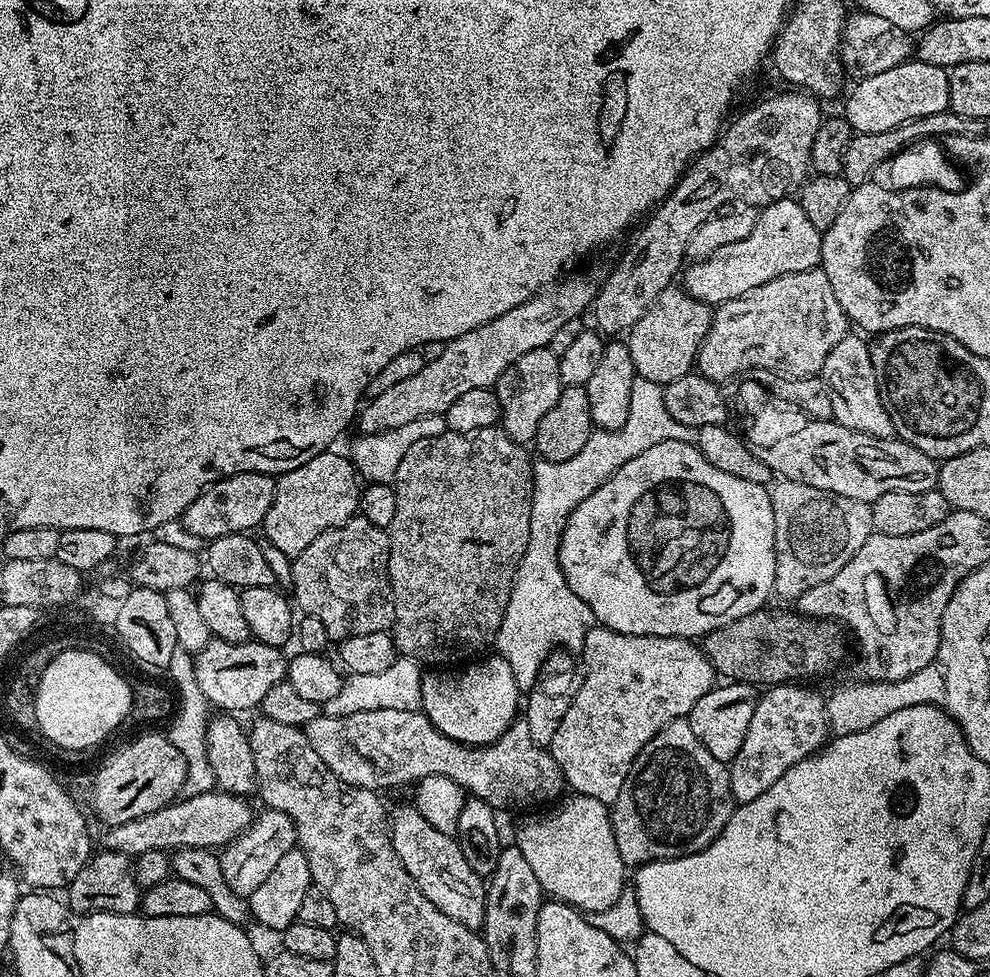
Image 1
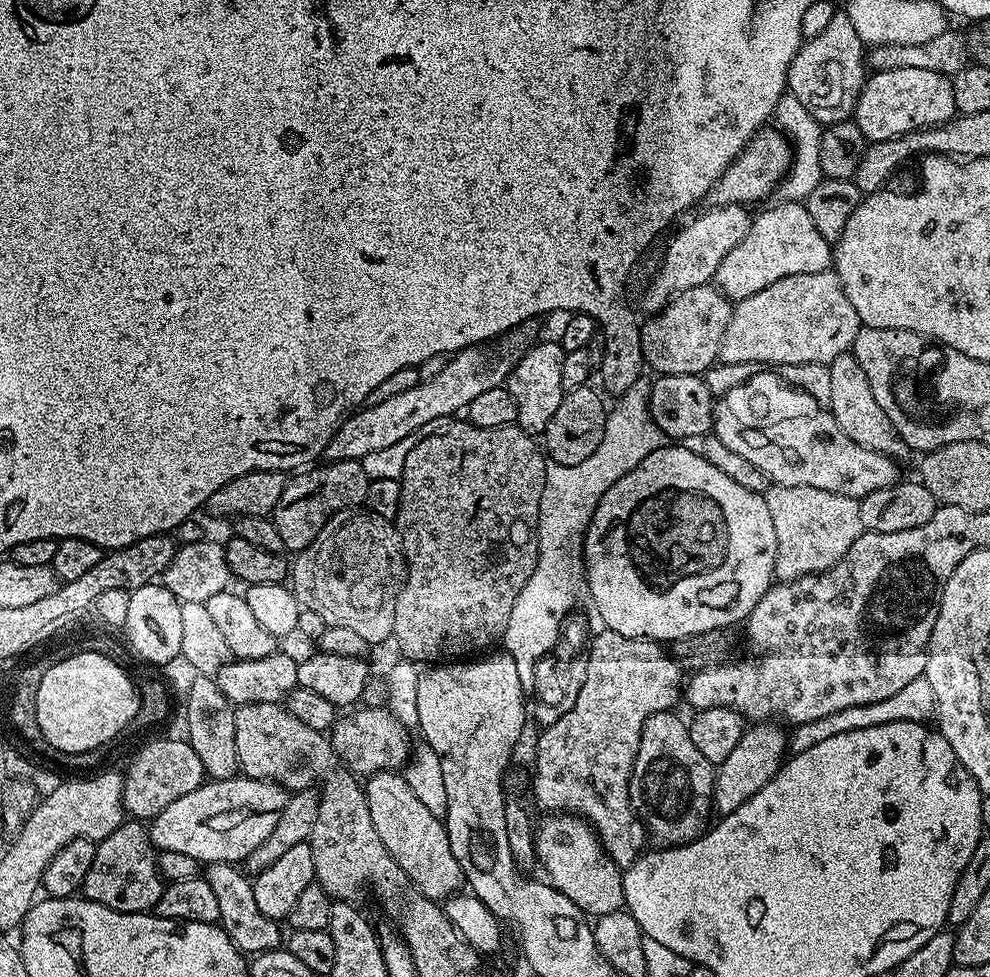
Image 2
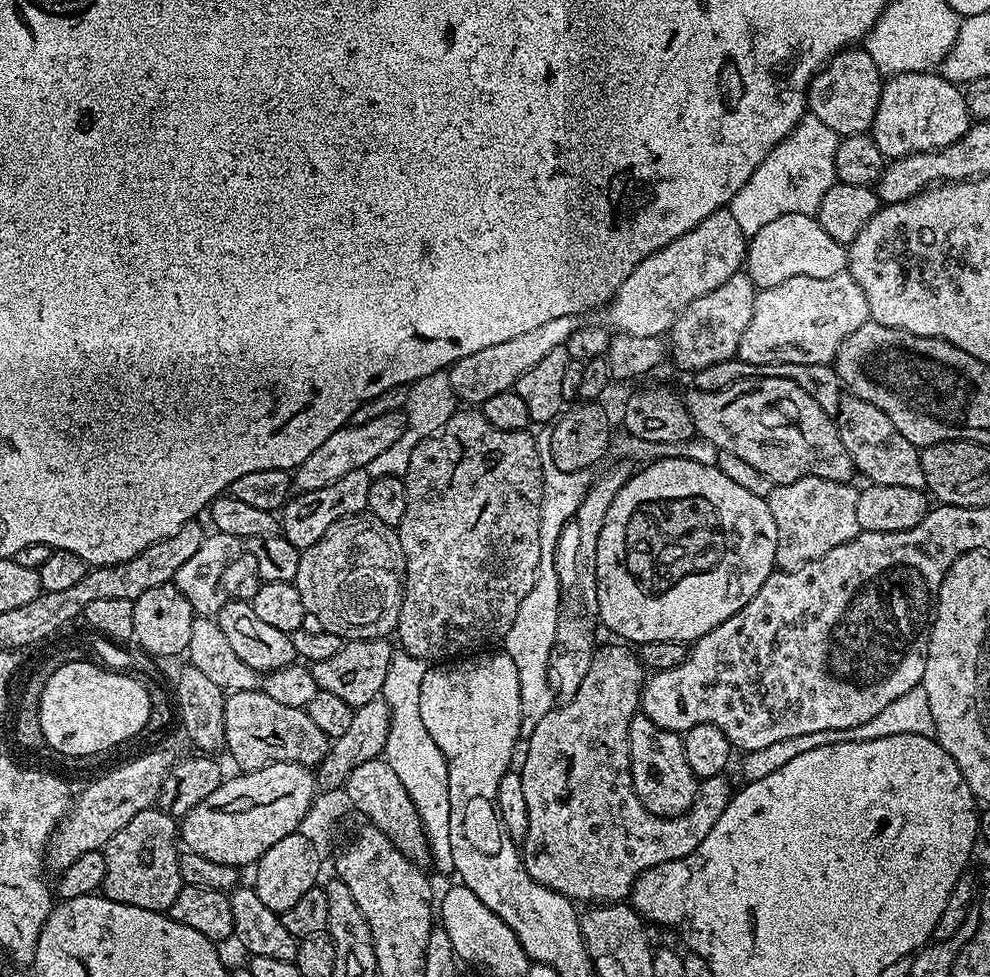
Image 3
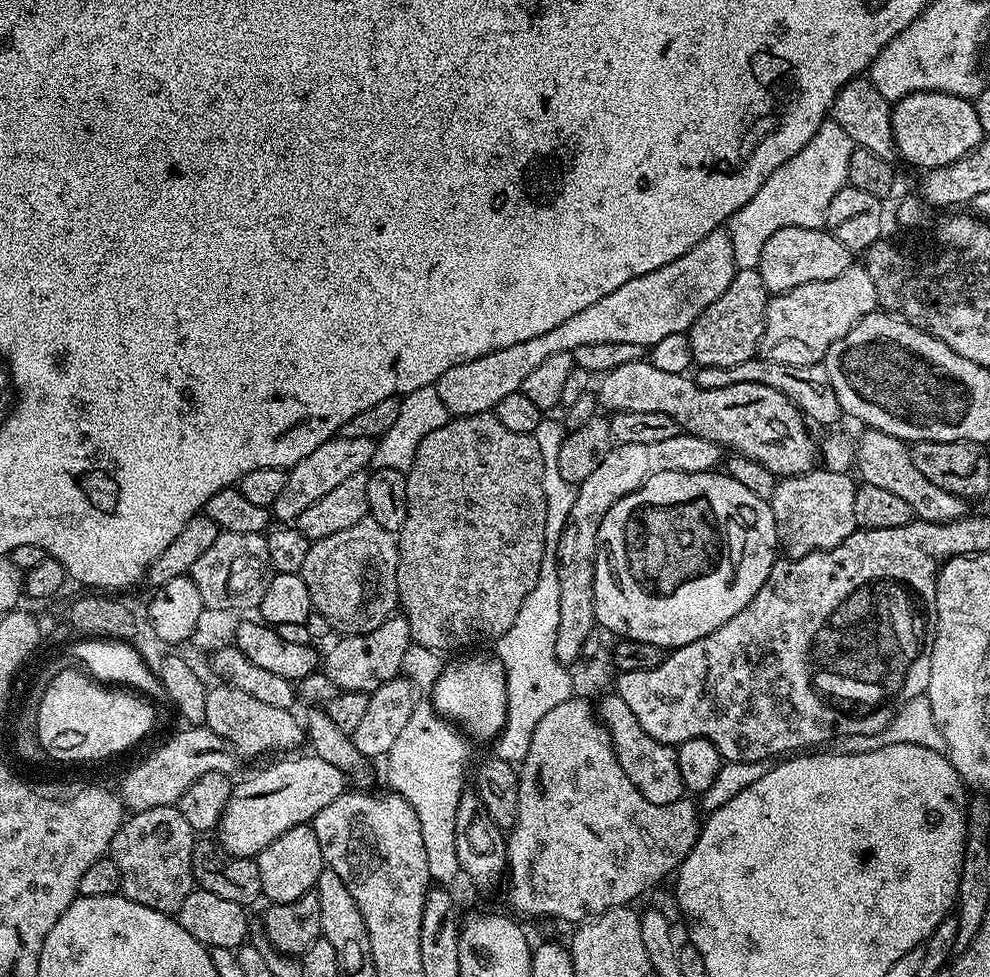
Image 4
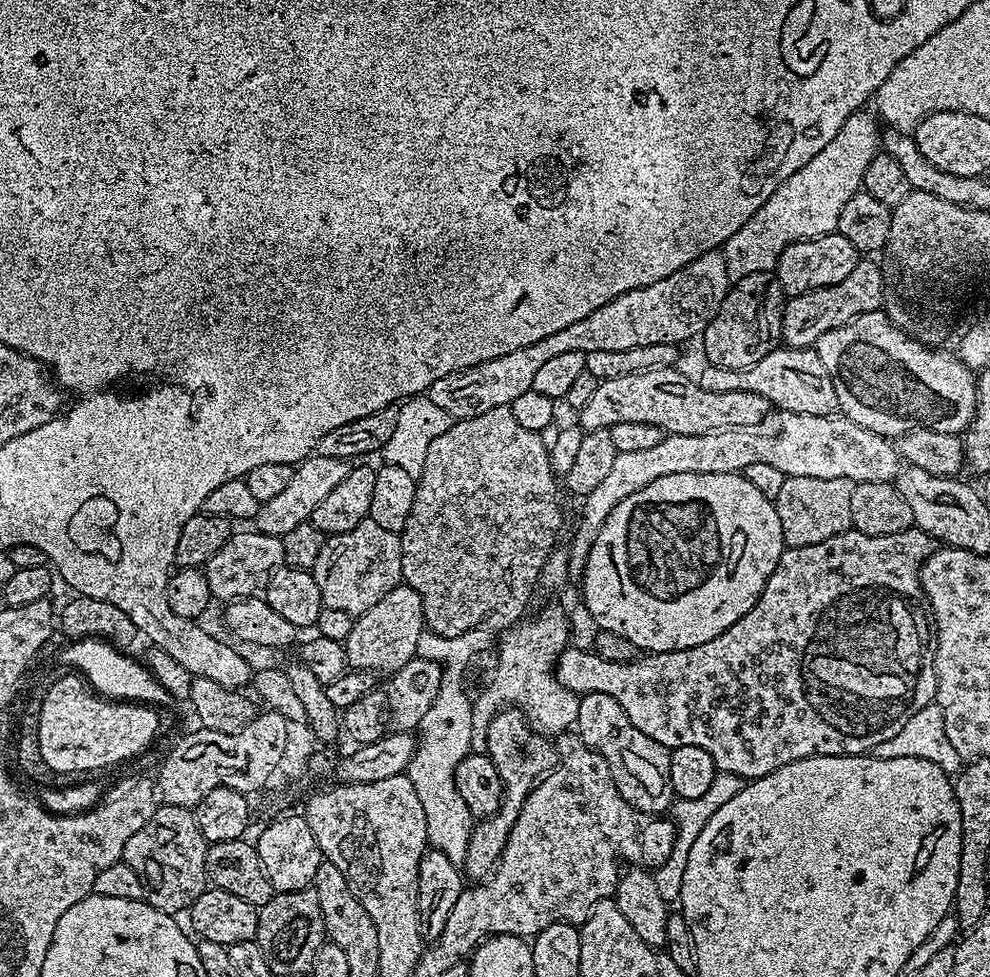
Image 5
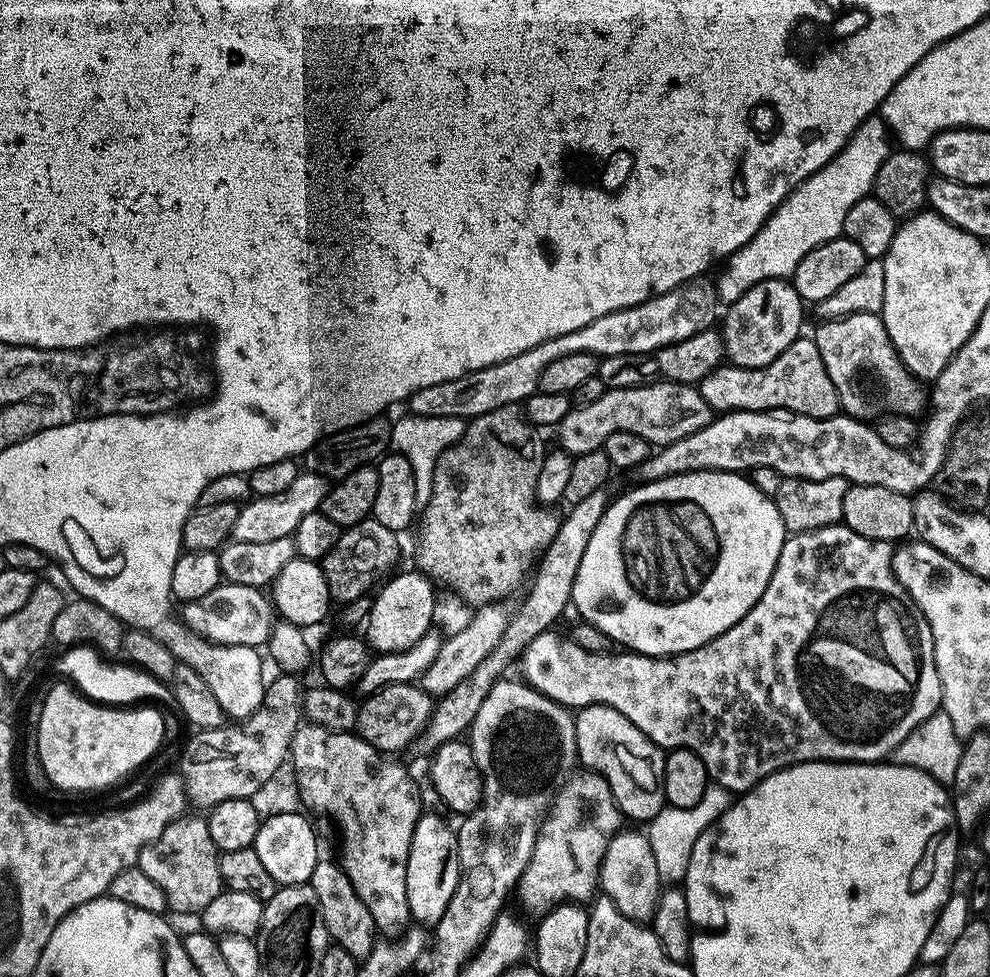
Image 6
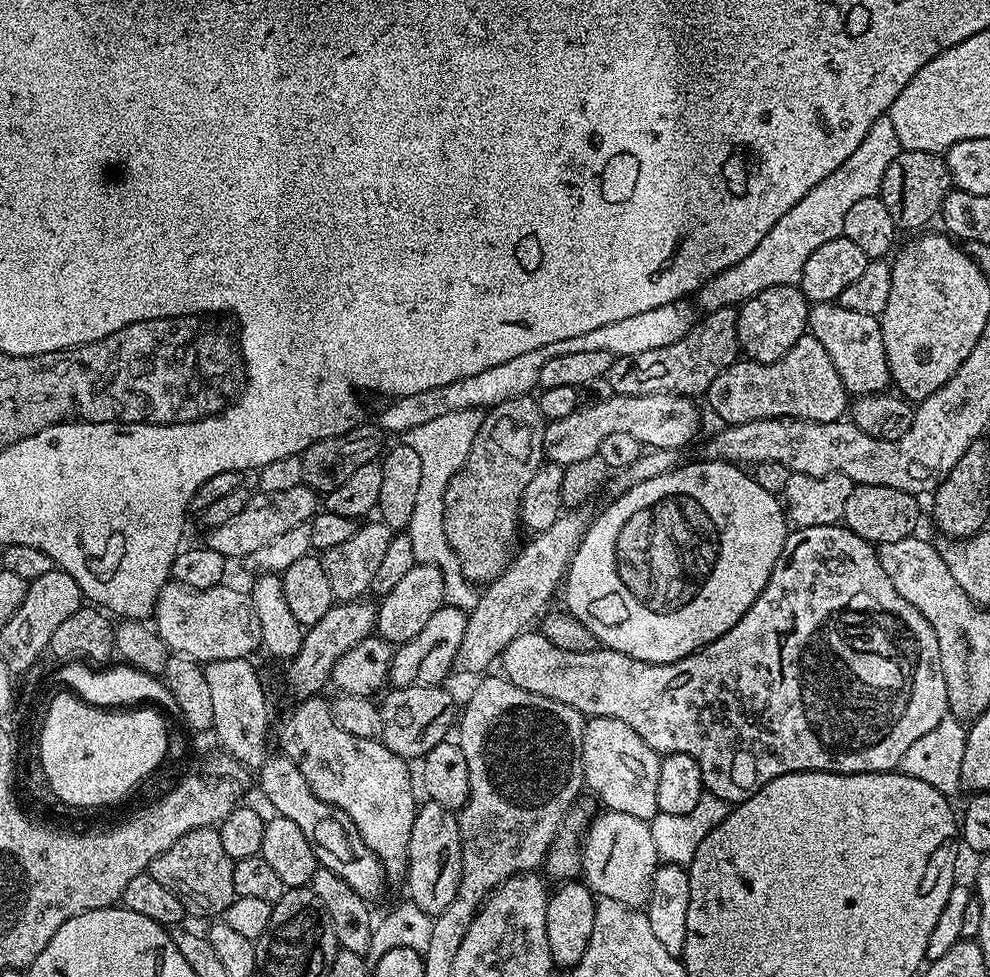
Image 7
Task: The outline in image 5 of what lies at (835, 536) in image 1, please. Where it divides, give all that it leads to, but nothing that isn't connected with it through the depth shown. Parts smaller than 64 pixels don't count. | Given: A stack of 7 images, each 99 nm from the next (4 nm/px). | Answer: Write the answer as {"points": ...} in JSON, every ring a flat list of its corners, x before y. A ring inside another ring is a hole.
{"points":[[786,476,782,482,782,490,778,490,774,501,778,510,778,522,782,522,782,538,785,545,789,548,814,546,818,542,826,542,826,538,834,538,834,534,849,531,852,528,852,486,853,481,846,478]]}

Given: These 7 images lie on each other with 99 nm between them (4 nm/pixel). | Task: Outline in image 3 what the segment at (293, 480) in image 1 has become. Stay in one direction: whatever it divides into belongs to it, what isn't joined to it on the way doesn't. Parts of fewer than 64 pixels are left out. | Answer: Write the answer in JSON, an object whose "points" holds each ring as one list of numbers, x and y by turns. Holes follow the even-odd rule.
{"points":[[355,468,350,470,350,474,338,478,338,482,322,486,322,490,310,490,293,495,278,516,282,534,301,550,314,546,314,542,318,542,318,538,322,538,322,534,326,534,330,526,334,526,334,522,347,516,361,515,367,509,372,482,373,477,369,476,365,469]]}

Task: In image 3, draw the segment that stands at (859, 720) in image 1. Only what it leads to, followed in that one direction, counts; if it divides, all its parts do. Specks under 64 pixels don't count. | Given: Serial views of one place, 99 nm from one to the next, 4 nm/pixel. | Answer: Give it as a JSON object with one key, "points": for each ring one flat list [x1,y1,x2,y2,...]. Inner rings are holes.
{"points":[[923,686,906,690,902,698,894,698,890,706,883,708,879,714,874,714,870,722,862,722,862,726,854,726,846,730,826,730,818,734,798,734,798,738,786,738,782,742,773,742,757,752,746,752,739,757,741,781,747,782,766,778,766,774,774,774,774,770,786,766,790,758,798,758,798,754,806,754,806,750,818,750,818,746,834,746,838,742,857,740,866,742,874,738,886,738,890,734,922,734,935,737,934,714,930,714,930,698,926,698,926,690]]}

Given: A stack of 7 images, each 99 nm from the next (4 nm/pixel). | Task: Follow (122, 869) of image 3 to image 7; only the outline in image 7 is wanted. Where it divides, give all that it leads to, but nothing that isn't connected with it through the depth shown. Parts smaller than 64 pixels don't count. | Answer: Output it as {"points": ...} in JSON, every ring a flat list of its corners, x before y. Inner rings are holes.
{"points":[[215,827,199,828,190,830,182,838,178,838,178,842,174,842,174,846,170,846,170,850,166,850,161,856,154,858,150,871,154,878,158,878,158,882,162,882,162,886,166,886,170,890,174,890,174,894,178,894,178,898,184,904,184,911,189,917,220,918,237,897,234,894,233,863,234,861,226,854,226,850,222,850,222,838,219,831]]}

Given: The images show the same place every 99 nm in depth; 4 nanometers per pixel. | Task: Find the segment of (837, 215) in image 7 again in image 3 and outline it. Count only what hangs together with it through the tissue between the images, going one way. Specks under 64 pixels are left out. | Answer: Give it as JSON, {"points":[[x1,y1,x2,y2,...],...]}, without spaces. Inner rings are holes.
{"points":[[806,114,790,135,766,154,758,170,750,174,746,186,734,194,730,205,745,238,758,234,762,226,774,222,774,218,782,218,782,214,815,214,826,190,837,183,834,157,839,141,840,137,826,122]]}

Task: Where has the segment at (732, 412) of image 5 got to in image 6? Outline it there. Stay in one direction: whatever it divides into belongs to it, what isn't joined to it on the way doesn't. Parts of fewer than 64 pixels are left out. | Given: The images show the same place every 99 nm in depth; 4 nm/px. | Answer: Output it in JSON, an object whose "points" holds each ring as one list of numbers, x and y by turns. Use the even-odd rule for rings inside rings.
{"points":[[660,378,633,388,610,388,594,402,573,406,558,426,559,447,574,458,598,452,603,449,606,438,618,430,630,430,632,434,649,440,653,446,663,446,694,434,694,430,702,430,702,426,712,419,714,410,706,398,702,398,699,387]]}

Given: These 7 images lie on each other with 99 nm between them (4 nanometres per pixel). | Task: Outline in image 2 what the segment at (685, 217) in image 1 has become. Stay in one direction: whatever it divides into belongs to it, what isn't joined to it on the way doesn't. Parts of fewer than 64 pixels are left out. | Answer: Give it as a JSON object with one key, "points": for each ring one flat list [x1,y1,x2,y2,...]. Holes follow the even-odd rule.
{"points":[[761,129,727,168,723,178,712,187,706,197,711,205,742,204,750,206,752,202,758,202,772,192,775,193,781,181,791,171,794,148,791,141,782,136,779,129,770,129]]}

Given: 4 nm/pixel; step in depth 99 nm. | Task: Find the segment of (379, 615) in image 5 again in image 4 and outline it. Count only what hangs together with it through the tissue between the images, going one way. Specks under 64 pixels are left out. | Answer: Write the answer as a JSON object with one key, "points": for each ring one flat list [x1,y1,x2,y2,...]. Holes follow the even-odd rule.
{"points":[[394,614,378,630,370,630,364,636,341,635,340,640,322,656,322,671,328,675,330,682,342,692,366,692,371,694,386,682,401,675,403,658,412,644,410,626,403,615]]}

